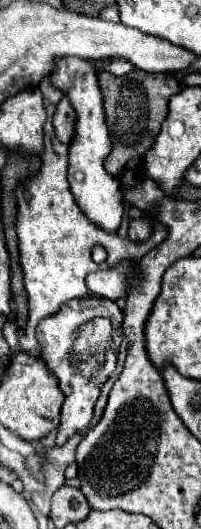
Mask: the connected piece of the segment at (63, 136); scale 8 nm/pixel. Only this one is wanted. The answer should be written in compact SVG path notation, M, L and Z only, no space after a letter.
M64 97L58 103L58 109L54 113L54 129L56 129L56 137L60 143L70 143L72 135L74 135L74 125L76 125L76 111L70 103L68 97Z

